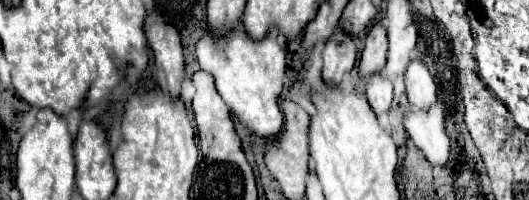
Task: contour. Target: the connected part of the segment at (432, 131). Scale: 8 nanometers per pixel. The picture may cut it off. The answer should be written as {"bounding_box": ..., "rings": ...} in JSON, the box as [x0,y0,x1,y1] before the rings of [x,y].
{"bounding_box":[404,104,450,168],"rings":[[[434,104],[430,112],[408,112],[404,116],[404,126],[414,144],[424,152],[426,160],[434,168],[448,166],[450,162],[450,136],[446,130],[446,116],[440,104]]]}

